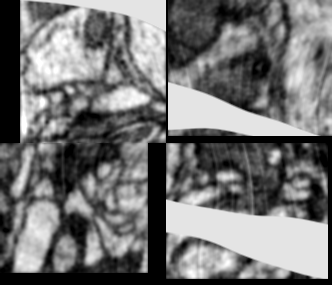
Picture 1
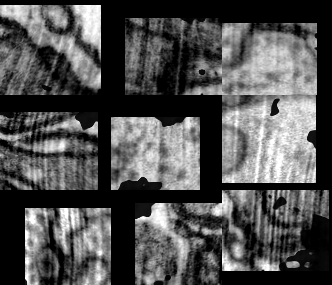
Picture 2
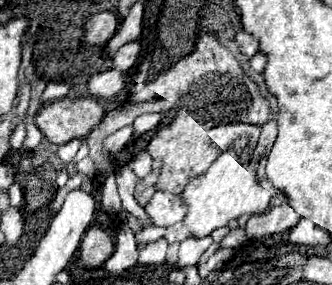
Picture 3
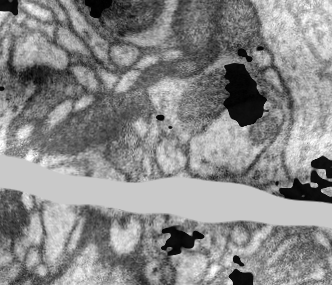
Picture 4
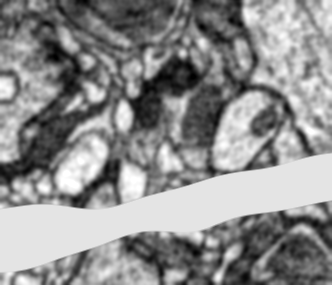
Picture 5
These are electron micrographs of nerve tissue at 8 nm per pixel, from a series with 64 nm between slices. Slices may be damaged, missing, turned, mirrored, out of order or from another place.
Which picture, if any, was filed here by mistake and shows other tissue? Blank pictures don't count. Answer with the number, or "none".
2

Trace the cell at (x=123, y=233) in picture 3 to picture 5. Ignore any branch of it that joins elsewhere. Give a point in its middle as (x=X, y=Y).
(x=132, y=183)

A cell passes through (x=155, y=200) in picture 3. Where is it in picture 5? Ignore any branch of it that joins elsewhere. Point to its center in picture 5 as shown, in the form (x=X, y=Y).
(x=168, y=162)

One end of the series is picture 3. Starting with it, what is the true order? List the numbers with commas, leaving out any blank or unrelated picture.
3, 1, 4, 5

